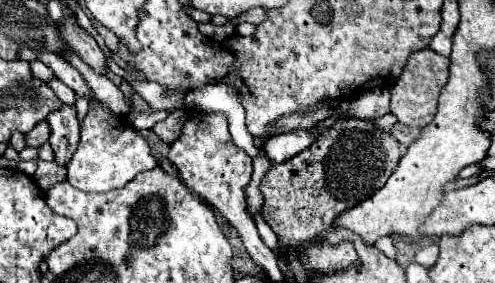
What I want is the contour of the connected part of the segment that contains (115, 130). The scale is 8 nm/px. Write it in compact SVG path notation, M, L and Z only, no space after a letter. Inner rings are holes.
M96 100L94 106L90 106L86 118L80 122L80 144L66 166L66 180L84 192L108 192L112 188L122 188L136 174L152 170L156 166L158 162L150 154L148 142L132 126L124 124L108 104Z

